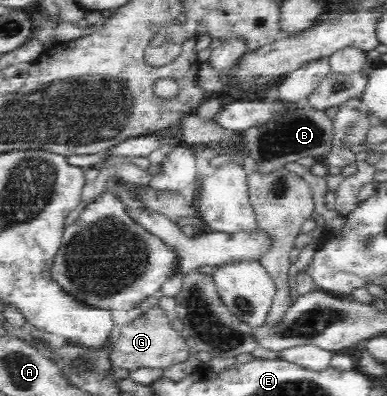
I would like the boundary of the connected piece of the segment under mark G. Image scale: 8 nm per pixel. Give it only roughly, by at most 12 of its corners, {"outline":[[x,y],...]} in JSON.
{"outline":[[155,305],[123,327],[113,367],[162,368],[193,348]]}

